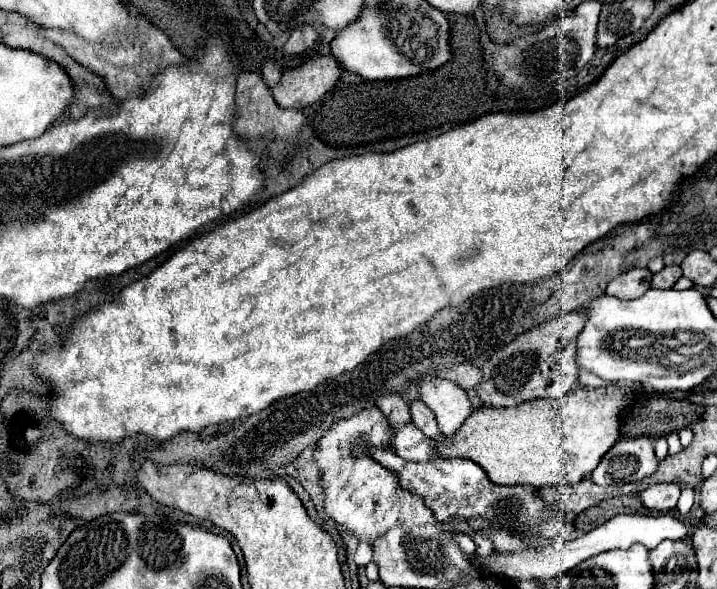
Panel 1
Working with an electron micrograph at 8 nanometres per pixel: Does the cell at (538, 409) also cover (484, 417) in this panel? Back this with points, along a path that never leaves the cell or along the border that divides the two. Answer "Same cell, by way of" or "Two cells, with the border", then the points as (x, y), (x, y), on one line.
Same cell, by way of (511, 421)

